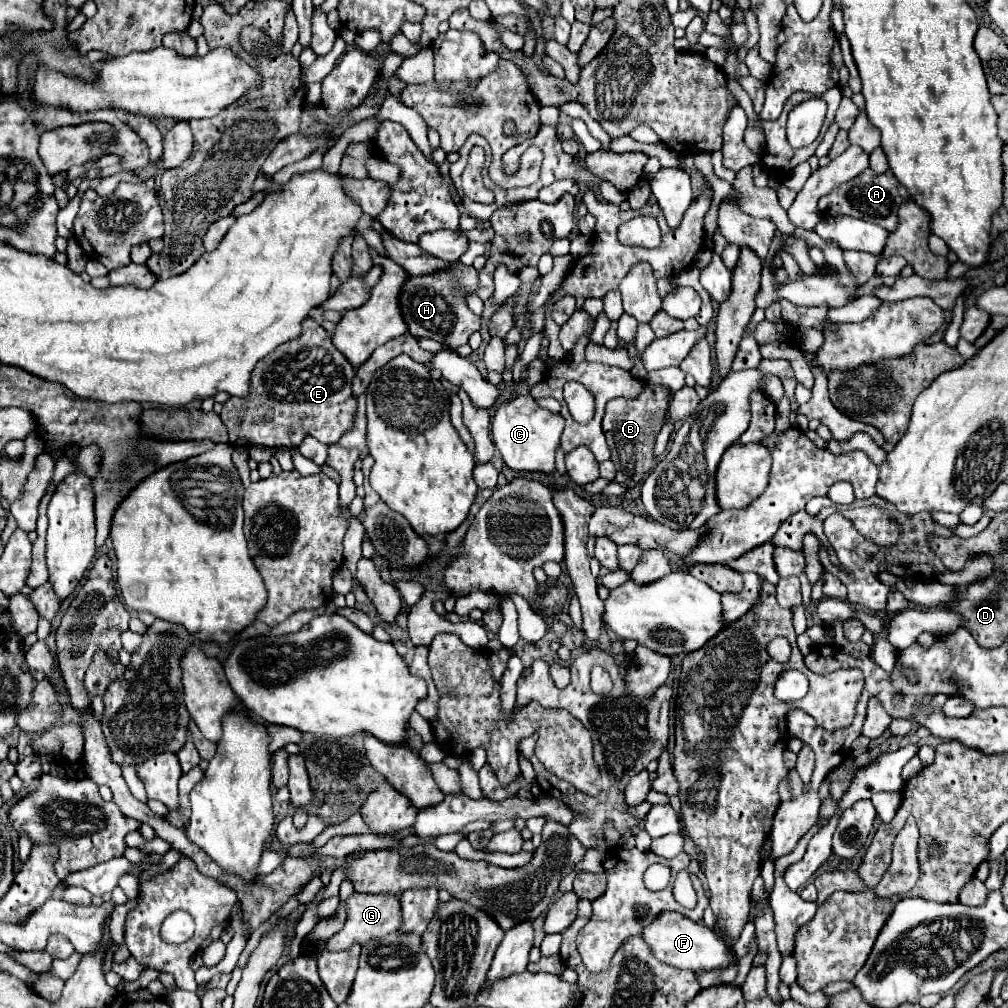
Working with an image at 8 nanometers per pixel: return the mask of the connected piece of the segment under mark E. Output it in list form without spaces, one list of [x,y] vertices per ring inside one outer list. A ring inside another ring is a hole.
[[[312,318],[304,320],[302,334],[286,344],[280,344],[252,372],[250,394],[246,398],[230,398],[222,408],[222,422],[228,428],[232,446],[266,446],[266,448],[296,448],[304,436],[314,436],[324,444],[338,442],[354,426],[356,396],[352,394],[352,378],[356,370],[332,344],[332,334]]]

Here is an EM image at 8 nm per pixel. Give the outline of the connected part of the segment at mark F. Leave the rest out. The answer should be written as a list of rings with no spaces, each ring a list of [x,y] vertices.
[[[664,912],[664,916],[656,918],[648,928],[644,928],[644,942],[652,948],[654,956],[674,968],[684,968],[692,972],[702,972],[702,970],[716,970],[716,968],[726,968],[736,960],[736,954],[728,948],[720,936],[714,934],[714,930],[706,928],[702,922],[696,924],[676,912]]]

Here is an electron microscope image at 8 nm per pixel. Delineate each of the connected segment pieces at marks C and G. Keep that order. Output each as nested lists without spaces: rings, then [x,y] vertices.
[[[516,396],[506,404],[500,404],[492,420],[492,440],[500,450],[506,466],[514,472],[554,472],[554,456],[560,446],[560,436],[564,430],[562,414],[550,414],[540,408],[532,396]]]
[[[354,892],[346,900],[346,924],[338,934],[334,934],[334,938],[328,940],[326,948],[334,952],[334,950],[350,948],[354,942],[364,944],[370,938],[386,936],[386,932],[398,930],[400,924],[402,924],[400,896],[394,896],[394,894],[358,894],[358,892]]]

